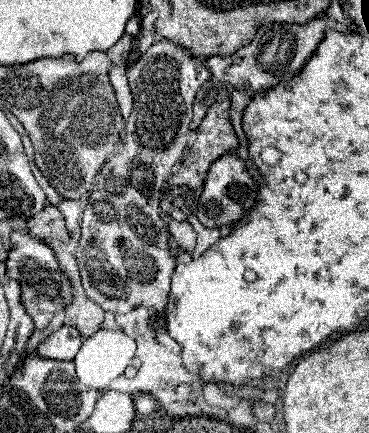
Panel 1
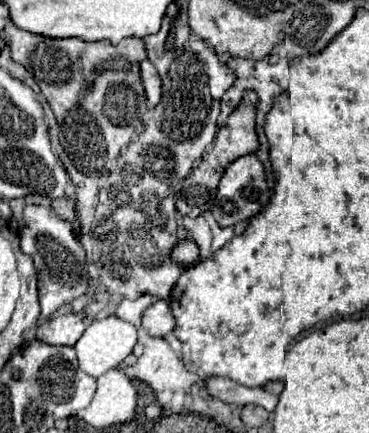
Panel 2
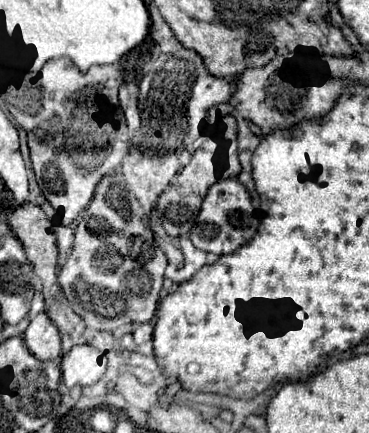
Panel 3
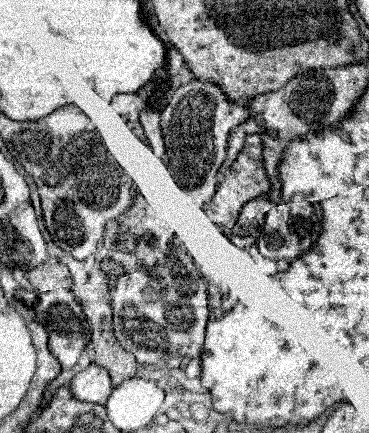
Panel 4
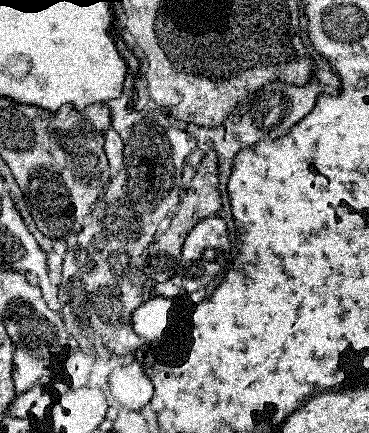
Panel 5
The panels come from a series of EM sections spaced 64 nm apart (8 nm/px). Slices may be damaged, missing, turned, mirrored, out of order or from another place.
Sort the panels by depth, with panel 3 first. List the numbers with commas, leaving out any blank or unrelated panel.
3, 4, 1, 2, 5

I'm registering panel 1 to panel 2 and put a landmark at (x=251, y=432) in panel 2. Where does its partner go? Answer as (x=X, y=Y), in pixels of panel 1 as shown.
(x=258, y=428)

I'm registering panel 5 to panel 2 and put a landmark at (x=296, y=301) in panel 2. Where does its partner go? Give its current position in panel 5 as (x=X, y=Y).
(x=288, y=373)

